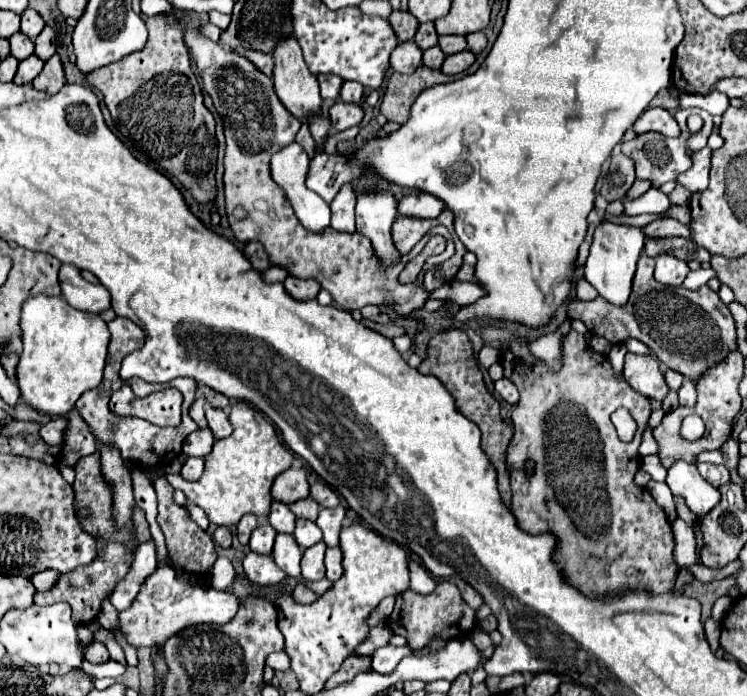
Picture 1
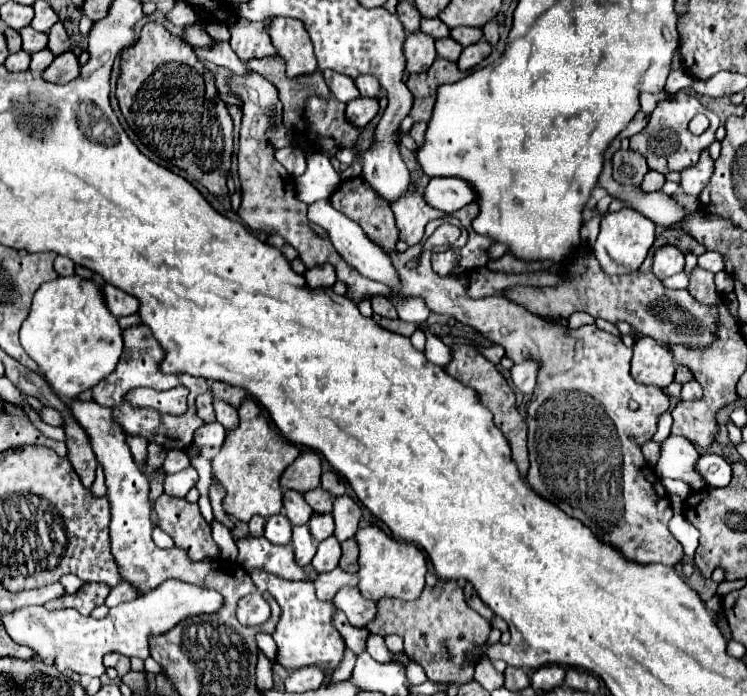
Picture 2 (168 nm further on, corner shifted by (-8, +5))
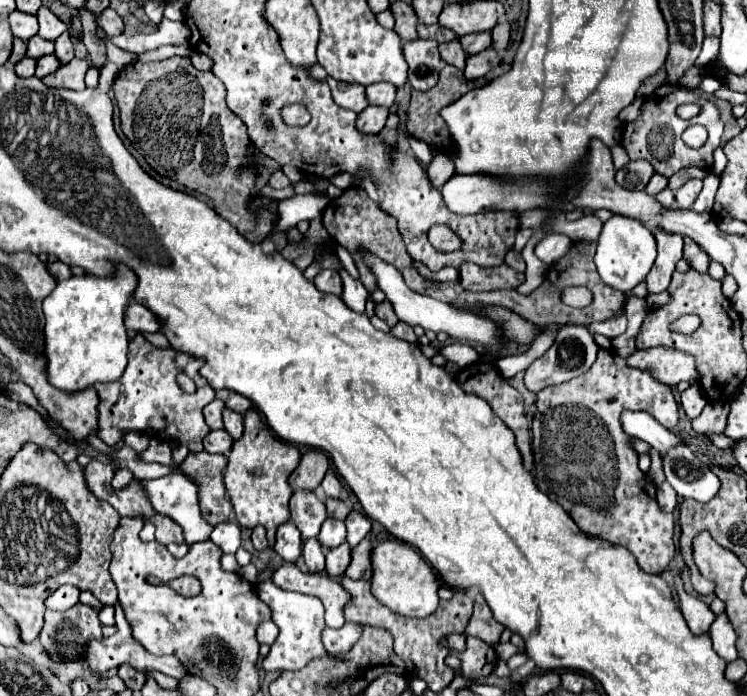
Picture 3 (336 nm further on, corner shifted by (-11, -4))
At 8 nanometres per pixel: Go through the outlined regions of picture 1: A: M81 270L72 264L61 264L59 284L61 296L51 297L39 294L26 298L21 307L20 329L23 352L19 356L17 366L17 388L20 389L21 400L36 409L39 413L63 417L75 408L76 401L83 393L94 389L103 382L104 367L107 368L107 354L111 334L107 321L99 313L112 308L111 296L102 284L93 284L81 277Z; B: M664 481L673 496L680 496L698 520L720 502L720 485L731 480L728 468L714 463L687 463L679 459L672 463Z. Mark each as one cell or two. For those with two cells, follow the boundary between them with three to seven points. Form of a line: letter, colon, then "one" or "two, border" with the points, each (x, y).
A: two, border (61, 296), (76, 308), (98, 314)
B: two, border (697, 464), (698, 472), (713, 486), (718, 488)

